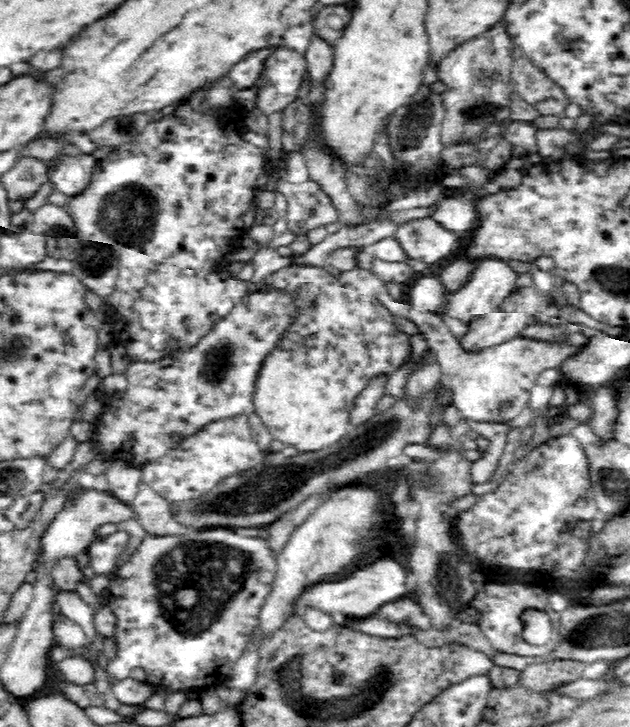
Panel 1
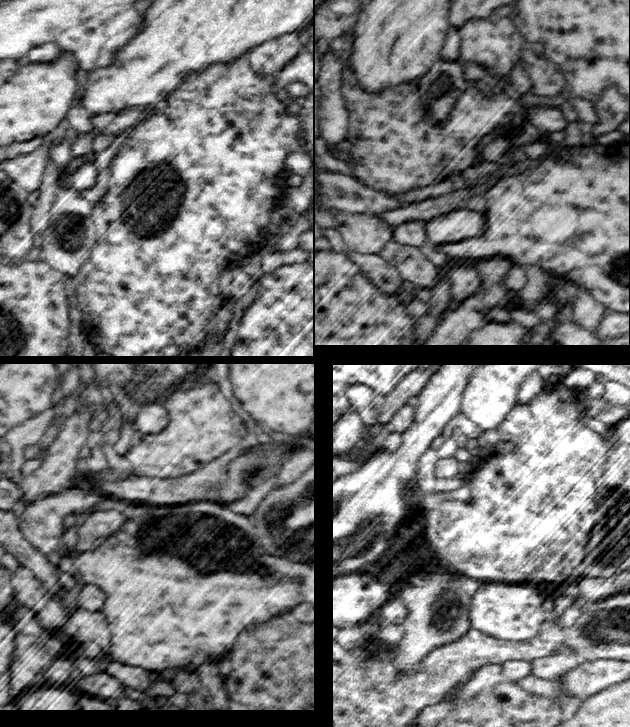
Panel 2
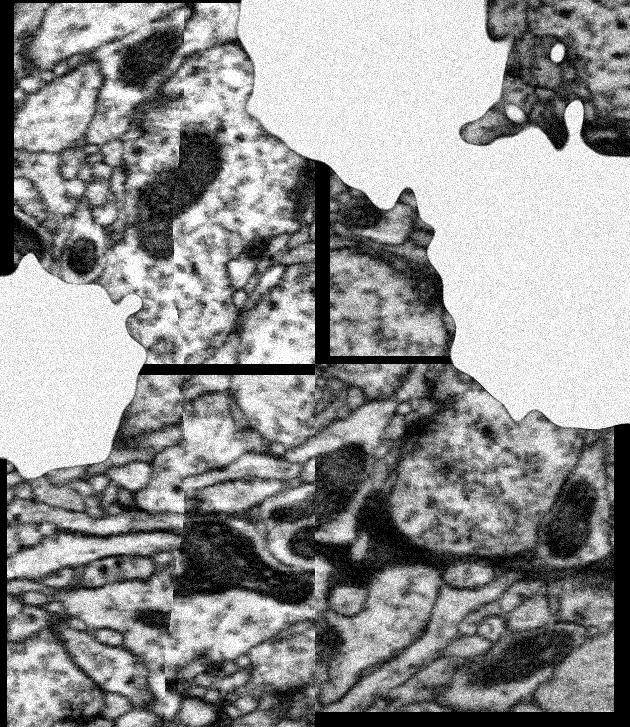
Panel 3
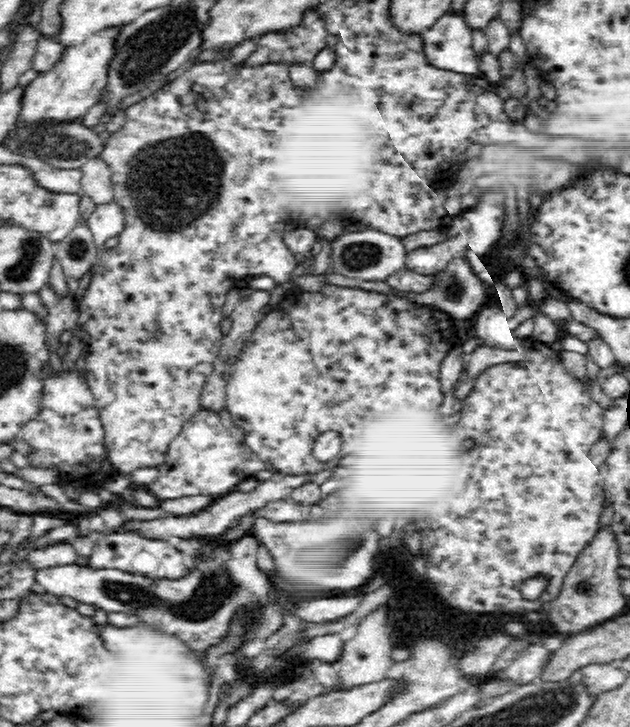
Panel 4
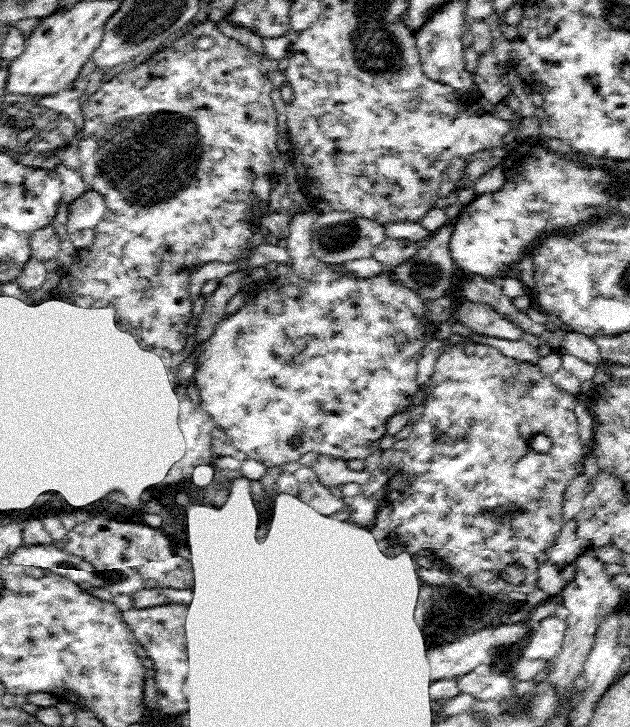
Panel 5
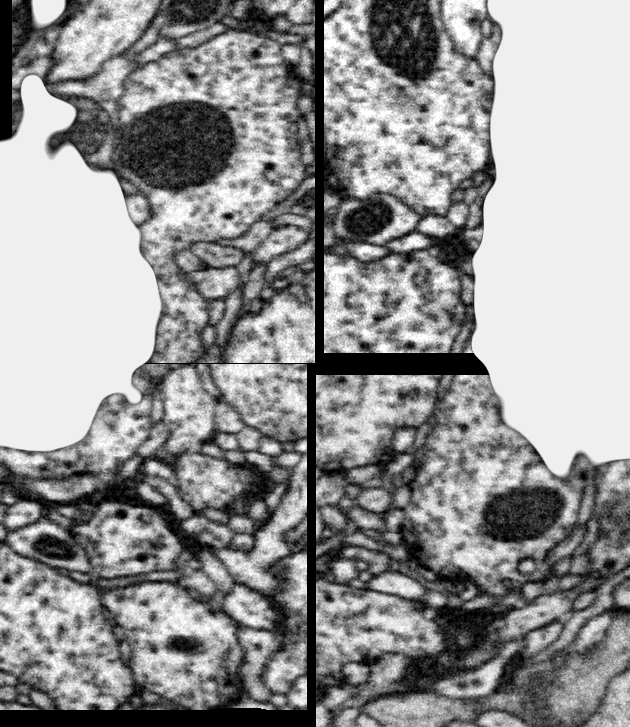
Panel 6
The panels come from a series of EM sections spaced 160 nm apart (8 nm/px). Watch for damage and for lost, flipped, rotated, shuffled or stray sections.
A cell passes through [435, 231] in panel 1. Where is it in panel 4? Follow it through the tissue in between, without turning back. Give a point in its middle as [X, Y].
[477, 232]

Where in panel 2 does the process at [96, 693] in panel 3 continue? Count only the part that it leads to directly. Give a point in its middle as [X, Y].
[36, 650]

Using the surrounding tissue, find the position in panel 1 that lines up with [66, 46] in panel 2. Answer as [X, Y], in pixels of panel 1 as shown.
[51, 50]

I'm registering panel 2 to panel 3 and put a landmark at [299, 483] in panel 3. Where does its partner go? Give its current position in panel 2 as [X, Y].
[289, 474]

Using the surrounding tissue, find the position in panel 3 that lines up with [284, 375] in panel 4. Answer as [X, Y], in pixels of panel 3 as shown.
[290, 345]

